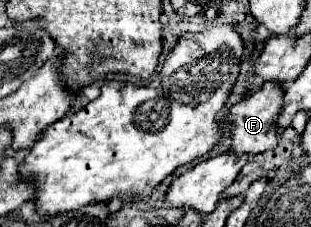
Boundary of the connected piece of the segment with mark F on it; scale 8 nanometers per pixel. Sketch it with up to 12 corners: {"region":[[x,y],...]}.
{"region":[[272,82],[226,116],[230,152],[276,148],[282,88]]}

